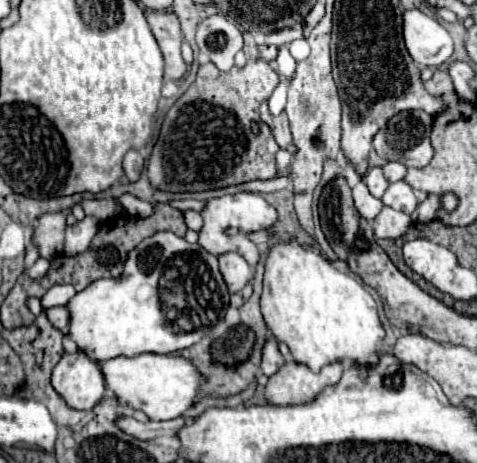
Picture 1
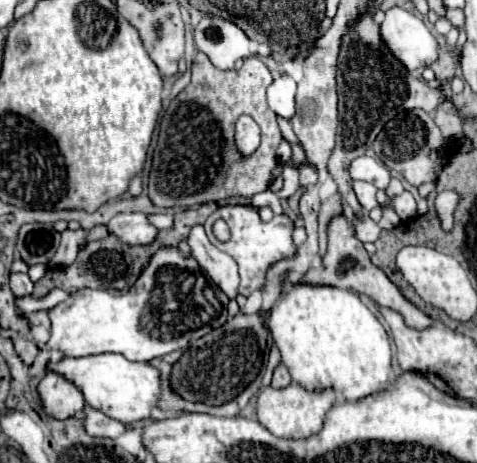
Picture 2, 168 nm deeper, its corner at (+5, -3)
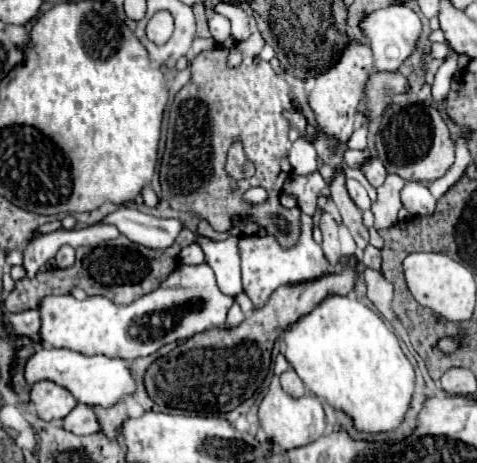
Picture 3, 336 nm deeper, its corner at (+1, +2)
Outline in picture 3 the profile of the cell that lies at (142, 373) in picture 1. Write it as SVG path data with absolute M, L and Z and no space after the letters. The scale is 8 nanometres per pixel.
M41 348L39 352L35 352L35 356L31 356L25 366L25 378L27 384L35 384L39 380L53 380L59 386L67 388L77 402L103 408L115 406L125 396L131 396L137 388L133 370L123 358L111 358L101 354L85 356L73 350L57 350L57 348Z

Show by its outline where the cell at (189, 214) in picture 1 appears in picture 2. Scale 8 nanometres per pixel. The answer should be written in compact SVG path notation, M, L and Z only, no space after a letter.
M195 225L189 233L189 249L195 261L205 269L205 273L213 279L213 283L229 297L237 297L237 287L239 287L239 273L237 273L237 263L231 255L219 251L205 235L205 229L201 225Z

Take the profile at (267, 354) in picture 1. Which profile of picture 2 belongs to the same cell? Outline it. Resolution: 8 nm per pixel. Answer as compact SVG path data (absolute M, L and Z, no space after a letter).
M279 365L277 369L275 369L275 373L273 373L273 387L275 389L283 389L283 387L287 387L291 383L291 375L289 375L289 371L287 371L287 367L285 365Z

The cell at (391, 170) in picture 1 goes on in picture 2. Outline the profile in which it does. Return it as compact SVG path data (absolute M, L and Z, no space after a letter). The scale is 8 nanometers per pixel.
M361 155L361 157L353 159L349 165L349 173L351 173L353 181L367 181L379 189L385 189L391 179L391 173L385 167L385 163L373 159L369 155Z

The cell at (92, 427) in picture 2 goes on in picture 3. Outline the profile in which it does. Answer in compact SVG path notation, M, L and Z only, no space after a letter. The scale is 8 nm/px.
M77 404L67 418L63 418L63 428L85 436L85 434L97 434L101 430L101 424L97 420L95 410L89 404Z

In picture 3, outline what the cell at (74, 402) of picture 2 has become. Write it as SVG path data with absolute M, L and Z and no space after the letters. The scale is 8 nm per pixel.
M41 380L31 386L31 402L43 420L61 420L77 406L73 394L51 380Z

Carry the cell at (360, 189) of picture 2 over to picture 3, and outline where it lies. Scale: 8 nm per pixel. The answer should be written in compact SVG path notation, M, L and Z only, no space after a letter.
M347 180L347 190L349 190L349 196L353 198L353 202L355 202L361 210L371 208L371 198L369 198L369 194L367 194L367 190L363 188L361 182L357 182L357 180Z

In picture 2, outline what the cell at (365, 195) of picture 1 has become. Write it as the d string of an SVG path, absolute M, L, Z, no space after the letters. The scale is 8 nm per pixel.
M353 217L353 221L355 221L355 231L357 231L359 241L363 241L363 243L367 243L367 241L375 243L377 241L381 229L379 229L379 225L375 221L371 221L369 217L365 217L361 221L357 221L357 217Z

